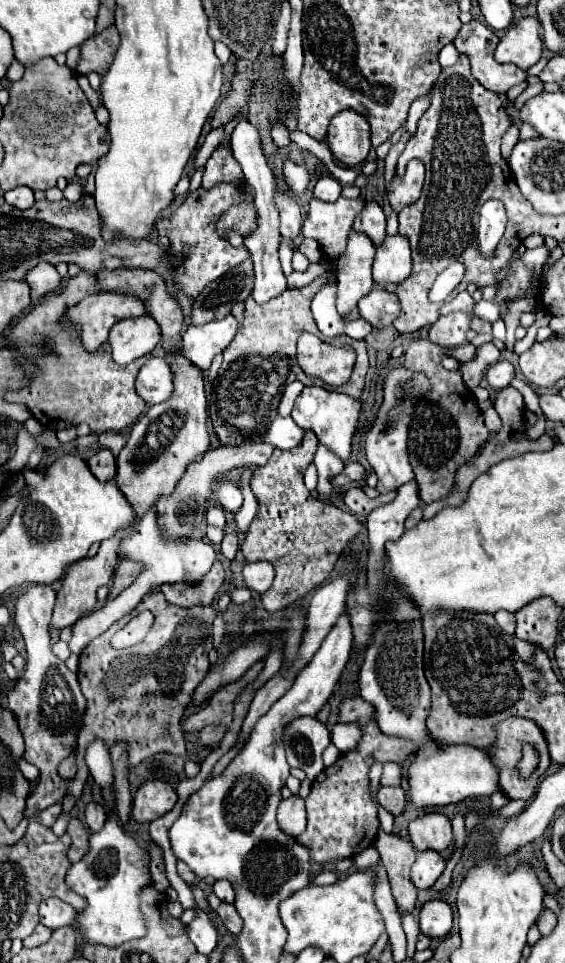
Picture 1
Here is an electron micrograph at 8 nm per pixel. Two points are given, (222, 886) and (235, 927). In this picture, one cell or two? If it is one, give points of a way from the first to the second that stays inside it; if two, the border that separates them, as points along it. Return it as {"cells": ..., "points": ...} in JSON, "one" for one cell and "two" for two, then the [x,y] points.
{"cells":"two","points":[[213,892],[216,894],[216,897],[220,899],[220,901],[225,901],[226,903],[234,904]]}

